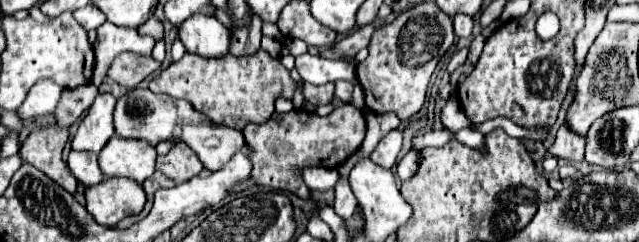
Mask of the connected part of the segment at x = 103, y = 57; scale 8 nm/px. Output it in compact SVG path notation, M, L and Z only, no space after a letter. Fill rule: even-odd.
M110 21L102 23L98 29L98 41L96 41L96 63L94 63L94 75L92 83L100 85L106 77L106 71L112 63L112 59L122 51L136 51L140 55L150 55L154 47L154 37L140 35L136 29L130 27L118 27Z

